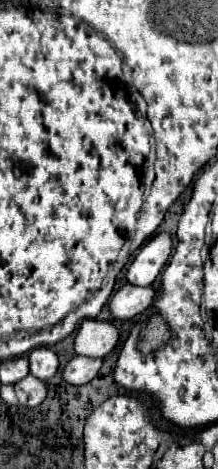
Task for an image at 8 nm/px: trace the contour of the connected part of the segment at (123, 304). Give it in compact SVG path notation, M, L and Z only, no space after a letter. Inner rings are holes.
M125 284L109 302L109 310L113 318L117 320L129 320L135 314L147 310L155 300L155 290L151 286L141 288L141 286L131 286Z

